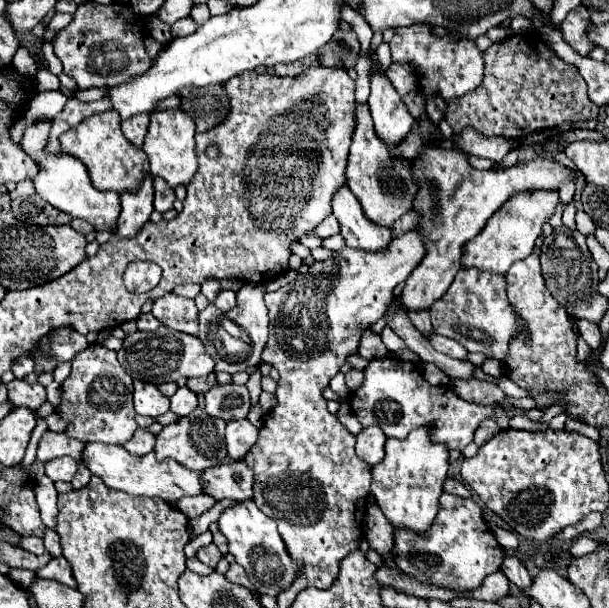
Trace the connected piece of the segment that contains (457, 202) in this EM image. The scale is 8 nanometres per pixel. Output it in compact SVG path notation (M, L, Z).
M426 146L422 162L412 162L412 170L420 184L418 198L414 200L414 210L420 214L418 230L422 230L426 238L426 258L408 276L400 294L400 302L406 312L428 310L446 294L456 272L462 268L460 260L464 254L464 244L482 232L488 218L508 198L512 198L512 194L530 188L558 188L562 182L576 178L576 172L572 172L570 168L542 158L524 162L522 166L514 166L510 170L476 170L468 164L464 152L434 150L434 146Z

